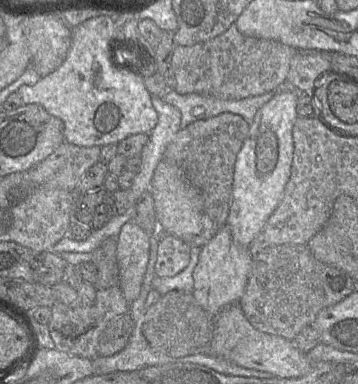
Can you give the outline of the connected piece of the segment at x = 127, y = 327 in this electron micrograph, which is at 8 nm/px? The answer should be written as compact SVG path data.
M129 312L111 319L99 338L99 356L111 356L127 345L134 329L134 321Z

